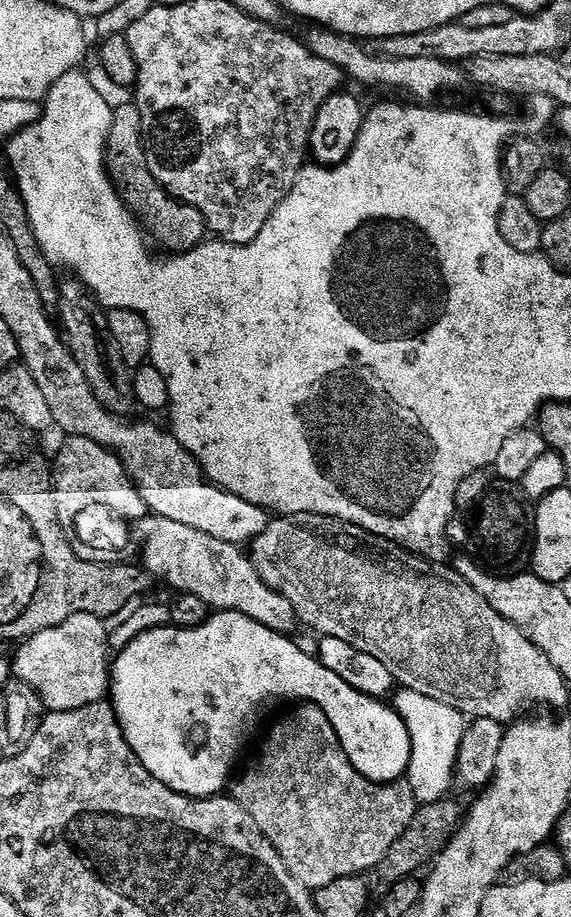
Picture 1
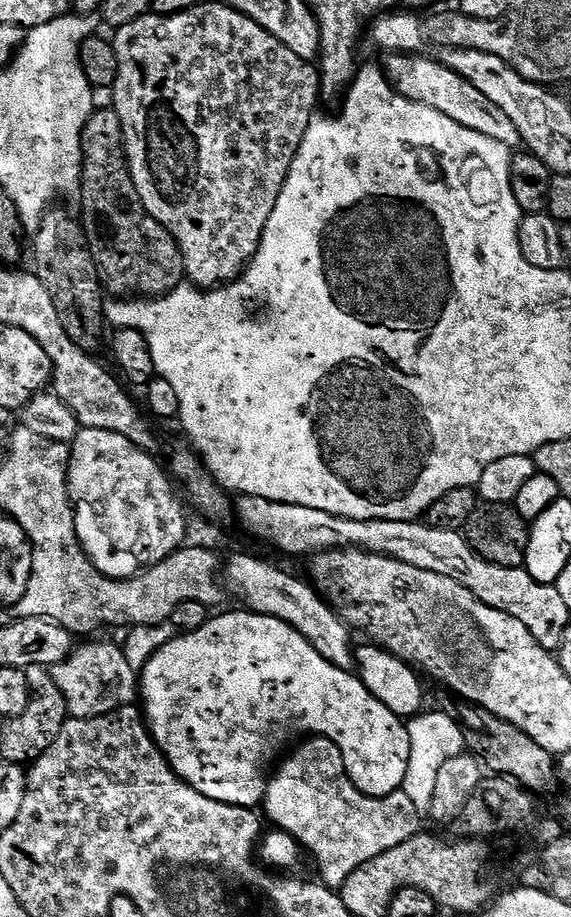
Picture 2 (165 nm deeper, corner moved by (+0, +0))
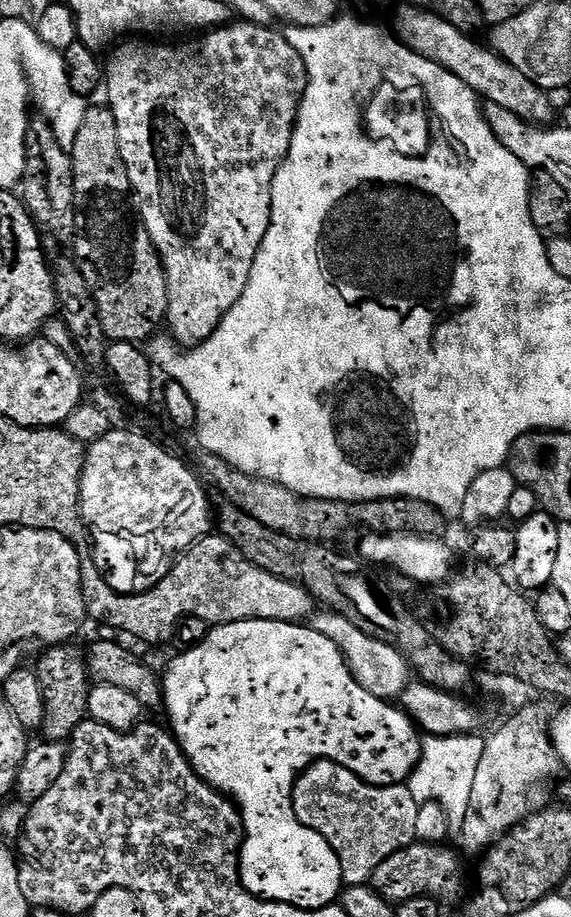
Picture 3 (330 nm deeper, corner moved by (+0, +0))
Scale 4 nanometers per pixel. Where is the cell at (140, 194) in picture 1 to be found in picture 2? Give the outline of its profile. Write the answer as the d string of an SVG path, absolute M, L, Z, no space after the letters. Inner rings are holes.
M115 107L93 111L80 136L80 145L84 155L79 181L84 187L80 192L84 199L82 223L105 289L120 298L129 293L155 298L174 291L185 279L184 256L174 237L153 216L138 210L136 188L124 155L122 122Z

